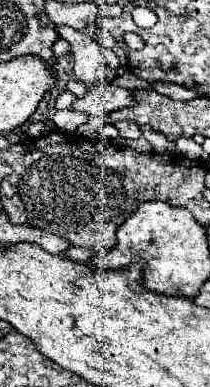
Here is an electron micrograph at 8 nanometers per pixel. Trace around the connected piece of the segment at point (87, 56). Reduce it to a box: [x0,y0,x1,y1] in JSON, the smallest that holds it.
[56,25,117,84]

